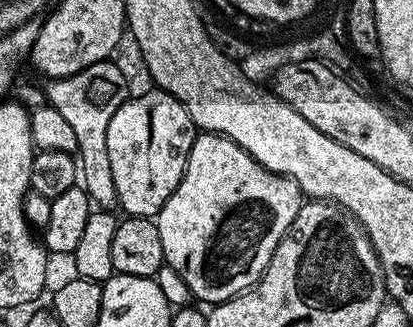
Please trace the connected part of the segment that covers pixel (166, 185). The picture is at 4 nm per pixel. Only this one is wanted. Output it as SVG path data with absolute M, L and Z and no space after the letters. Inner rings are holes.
M157 87L151 90L151 93L142 93L139 97L131 96L120 107L120 111L112 115L112 123L108 123L108 160L112 162L112 179L116 179L117 204L123 209L121 212L131 217L154 219L164 203L168 203L172 191L176 191L184 175L196 136L196 126L188 111L171 93L164 93Z

